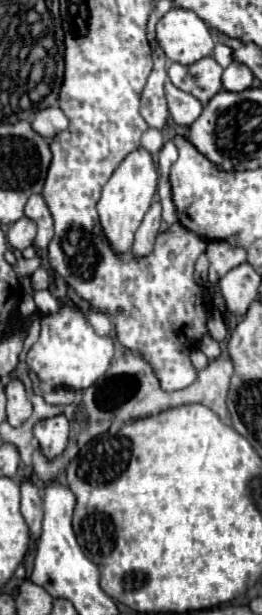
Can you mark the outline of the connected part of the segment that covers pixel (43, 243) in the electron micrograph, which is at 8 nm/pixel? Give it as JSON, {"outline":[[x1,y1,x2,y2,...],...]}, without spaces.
{"outline":[[31,195,25,205,25,215,37,223,37,237,33,245,37,249,47,249,53,239,53,217,45,205,45,199,41,195]]}

